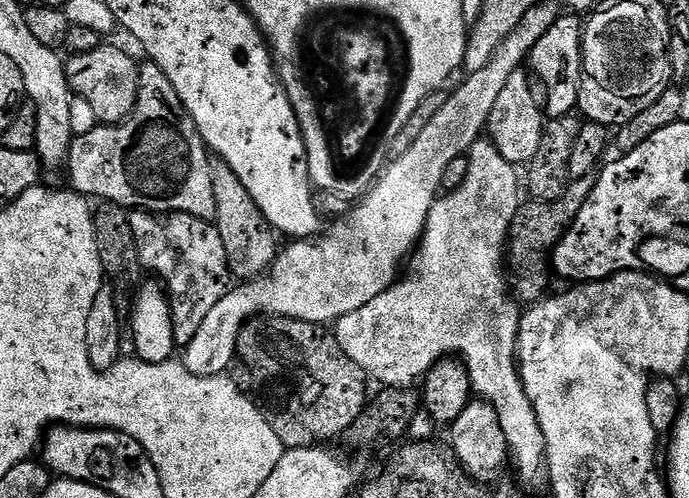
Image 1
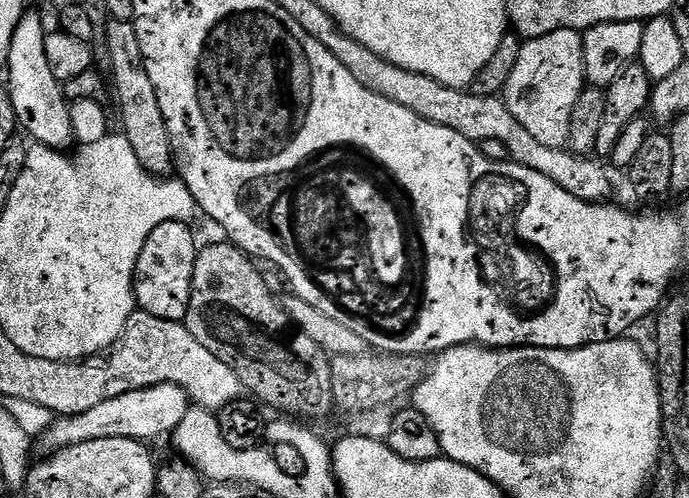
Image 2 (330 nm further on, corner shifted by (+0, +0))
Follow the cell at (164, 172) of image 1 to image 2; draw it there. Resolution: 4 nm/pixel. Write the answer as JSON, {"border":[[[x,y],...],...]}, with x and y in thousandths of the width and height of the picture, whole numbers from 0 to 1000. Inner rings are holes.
{"border":[[[164,38],[154,60],[154,82],[164,133],[160,169],[161,175],[168,175],[168,193],[174,199],[174,233],[180,239],[177,265],[186,273],[203,335],[215,351],[228,357],[248,355],[253,345],[253,291],[244,275],[244,255],[238,251],[238,231],[229,213],[226,183],[218,165],[215,143],[209,137],[196,46]]]}

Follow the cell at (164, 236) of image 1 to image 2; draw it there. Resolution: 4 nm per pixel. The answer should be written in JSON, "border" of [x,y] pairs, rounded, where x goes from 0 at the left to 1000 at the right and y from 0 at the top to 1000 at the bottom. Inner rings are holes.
{"border":[[[261,444],[237,446],[212,480],[192,552],[192,586],[202,624],[242,643],[266,645],[271,637],[287,504],[284,474],[276,458]]]}

